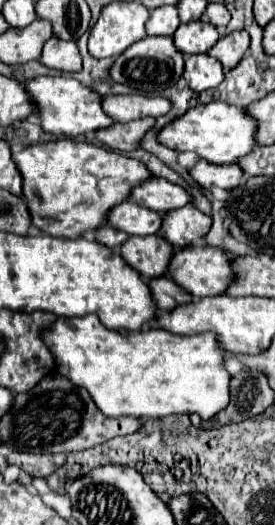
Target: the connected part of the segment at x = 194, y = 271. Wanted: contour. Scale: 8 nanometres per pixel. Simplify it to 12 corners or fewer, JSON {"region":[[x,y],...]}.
{"region":[[186,247],[168,277],[194,299],[224,295],[234,281],[218,247]]}

